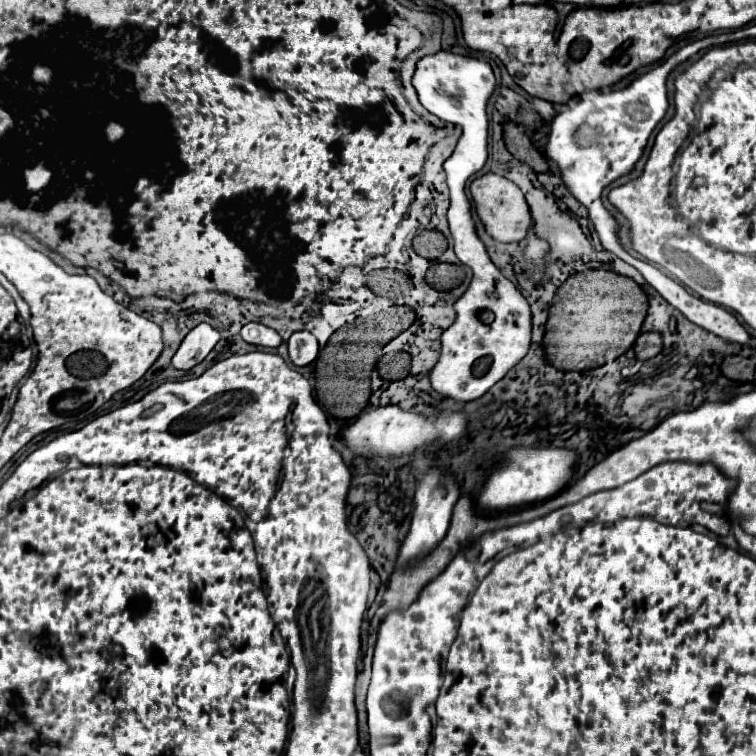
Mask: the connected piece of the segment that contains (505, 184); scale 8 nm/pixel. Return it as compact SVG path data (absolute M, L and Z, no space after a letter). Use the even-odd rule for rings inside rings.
M488 172L470 184L470 194L476 202L476 212L478 212L480 220L484 222L486 232L494 240L498 240L498 242L520 242L526 238L528 224L530 224L530 210L528 210L528 204L526 204L522 190L514 182L510 182L504 176Z

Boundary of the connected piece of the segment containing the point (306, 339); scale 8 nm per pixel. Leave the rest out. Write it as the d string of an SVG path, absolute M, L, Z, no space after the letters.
M306 330L294 332L288 340L288 352L294 366L308 366L318 356L318 340Z

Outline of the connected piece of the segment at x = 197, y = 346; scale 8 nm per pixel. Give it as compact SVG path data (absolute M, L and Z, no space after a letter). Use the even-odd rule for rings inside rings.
M198 324L180 344L178 352L172 358L172 366L178 370L190 370L200 364L210 350L218 344L220 334L210 324Z

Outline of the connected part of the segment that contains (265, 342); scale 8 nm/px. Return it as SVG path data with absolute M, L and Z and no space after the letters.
M250 322L240 330L240 336L244 342L254 344L254 346L264 346L264 348L278 348L282 338L278 336L276 330L260 324L260 322Z

